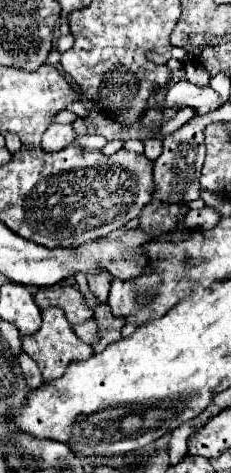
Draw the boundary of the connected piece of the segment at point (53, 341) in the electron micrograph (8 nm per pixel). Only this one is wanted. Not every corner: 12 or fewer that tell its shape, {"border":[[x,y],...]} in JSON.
{"border":[[42,308],[42,326],[22,350],[46,382],[92,356],[64,310]]}

